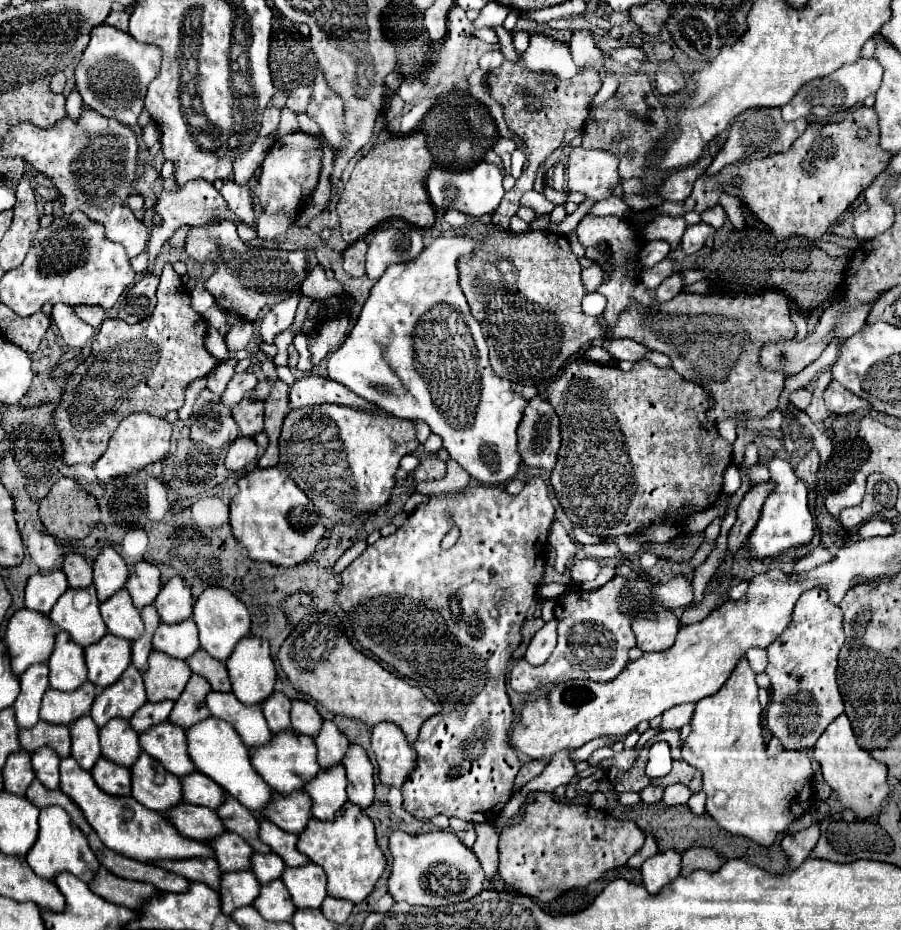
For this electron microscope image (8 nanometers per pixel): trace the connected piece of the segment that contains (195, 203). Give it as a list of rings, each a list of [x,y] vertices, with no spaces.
[[[194,180],[194,182],[188,182],[186,186],[180,186],[176,192],[174,190],[162,190],[156,194],[156,214],[160,218],[158,224],[152,226],[152,236],[148,240],[148,270],[154,266],[154,260],[158,256],[158,252],[162,250],[162,244],[180,228],[180,226],[202,226],[210,220],[216,220],[216,218],[228,218],[228,220],[236,220],[236,216],[226,208],[226,202],[222,200],[222,194],[212,186],[208,184],[206,180]]]

